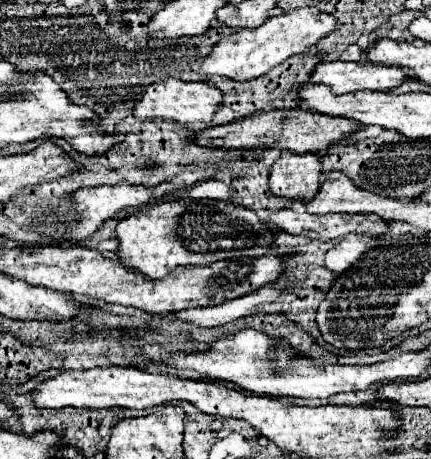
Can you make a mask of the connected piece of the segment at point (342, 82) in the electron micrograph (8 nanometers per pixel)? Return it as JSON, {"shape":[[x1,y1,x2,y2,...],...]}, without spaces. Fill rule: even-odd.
{"shape":[[320,61,310,73,310,83,328,85,336,95,362,89,390,91,404,79,406,73,400,67,354,61]]}

